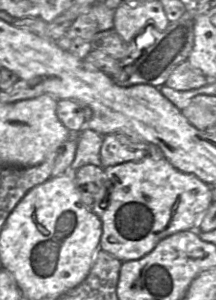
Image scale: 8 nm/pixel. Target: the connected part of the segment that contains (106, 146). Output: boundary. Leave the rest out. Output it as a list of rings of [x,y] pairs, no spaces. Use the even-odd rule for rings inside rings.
[[[112,133],[103,137],[100,151],[102,167],[111,167],[130,161],[139,161],[149,155],[149,143],[133,141],[124,133]]]

